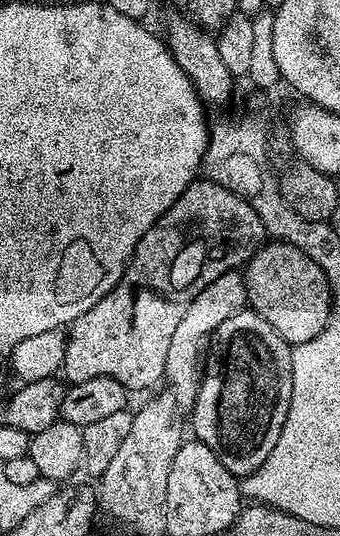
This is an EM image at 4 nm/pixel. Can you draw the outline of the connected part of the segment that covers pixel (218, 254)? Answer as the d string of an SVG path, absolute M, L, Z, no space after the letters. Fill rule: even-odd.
M196 180L193 182L180 196L180 200L176 200L176 204L172 204L172 208L168 208L168 212L164 212L158 218L158 223L152 228L148 228L148 232L144 232L144 236L136 244L134 255L126 263L126 270L122 274L122 279L95 306L88 308L88 312L84 312L77 320L70 323L68 337L66 339L66 351L64 352L61 369L61 373L63 375L66 374L67 379L65 378L65 381L70 384L77 384L84 380L92 380L96 376L112 376L112 380L120 380L120 384L124 384L127 391L130 392L134 392L134 390L146 390L149 386L156 385L157 382L161 383L166 377L168 347L172 340L172 335L176 333L176 328L179 326L184 312L188 312L188 304L192 304L192 300L196 300L196 296L200 296L200 292L204 292L204 288L208 288L208 284L212 284L212 280L216 280L216 276L228 274L245 267L246 263L250 261L250 257L263 246L267 238L268 235L264 224L260 220L260 216L256 216L256 212L243 198L236 196L232 192L228 192L228 188L224 188L220 184L209 180Z

